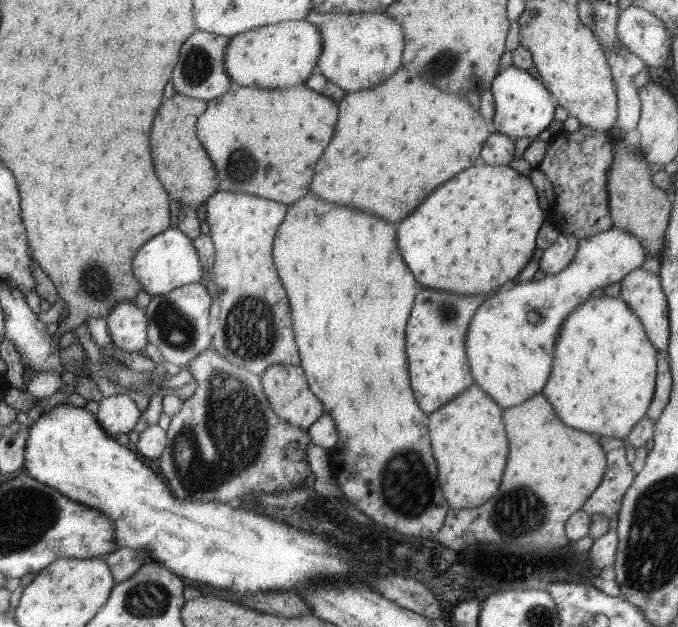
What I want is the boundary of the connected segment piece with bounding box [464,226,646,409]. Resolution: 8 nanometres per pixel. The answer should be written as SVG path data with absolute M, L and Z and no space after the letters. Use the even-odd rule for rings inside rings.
M612 226L593 236L578 239L574 257L557 274L545 275L539 281L529 280L519 283L485 298L475 310L475 314L471 316L467 334L464 336L465 354L474 383L503 409L515 406L535 393L541 393L551 370L552 350L564 316L567 316L575 305L589 297L595 288L617 283L628 272L640 267L645 256L643 245L633 233Z

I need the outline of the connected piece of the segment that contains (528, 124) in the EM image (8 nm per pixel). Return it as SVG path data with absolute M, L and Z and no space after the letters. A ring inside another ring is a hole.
M513 65L496 72L489 85L493 100L491 126L493 132L501 133L515 141L516 138L537 137L539 132L547 127L553 118L555 106L549 100L549 91L544 87L540 79L530 76L527 71L518 69Z

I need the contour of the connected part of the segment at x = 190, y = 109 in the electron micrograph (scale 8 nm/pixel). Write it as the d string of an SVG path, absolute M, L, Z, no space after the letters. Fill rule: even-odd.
M173 94L169 100L163 100L151 126L151 158L159 182L163 184L169 198L194 211L207 197L218 190L217 174L196 135L196 120L205 107L206 102L201 99ZM173 130L183 130L183 132L173 132Z

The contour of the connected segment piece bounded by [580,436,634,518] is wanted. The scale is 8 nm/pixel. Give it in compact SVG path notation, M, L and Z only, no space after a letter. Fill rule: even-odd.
M600 436L597 438L606 456L603 476L597 488L581 505L589 516L610 518L618 512L622 496L633 480L633 471L625 459L625 440Z

